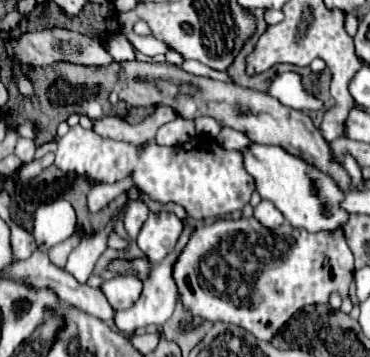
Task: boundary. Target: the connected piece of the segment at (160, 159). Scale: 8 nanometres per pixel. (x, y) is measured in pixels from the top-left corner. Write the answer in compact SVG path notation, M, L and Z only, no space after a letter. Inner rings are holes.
M75 125L59 139L55 165L63 173L75 173L95 183L113 183L131 177L133 185L149 199L159 203L173 201L193 219L213 219L241 211L255 191L255 179L245 171L243 153L229 151L215 139L199 135L175 147L161 147L155 141L133 145L105 139L91 129Z

